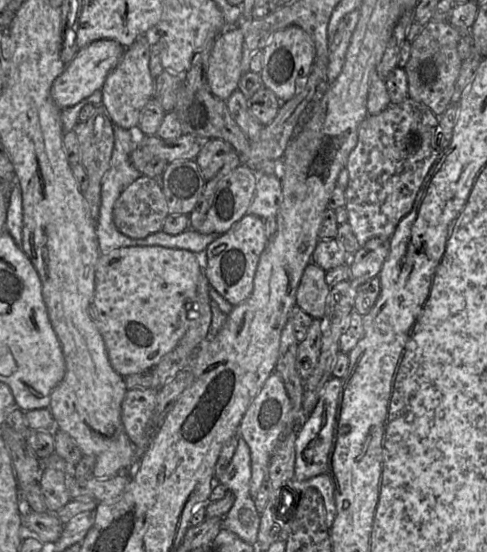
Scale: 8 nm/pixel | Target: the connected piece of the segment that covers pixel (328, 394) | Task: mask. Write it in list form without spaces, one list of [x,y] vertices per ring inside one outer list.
[[[332,377],[326,384],[313,412],[305,418],[297,431],[295,451],[295,479],[305,481],[328,473],[328,460],[334,445],[337,409],[342,379]]]

